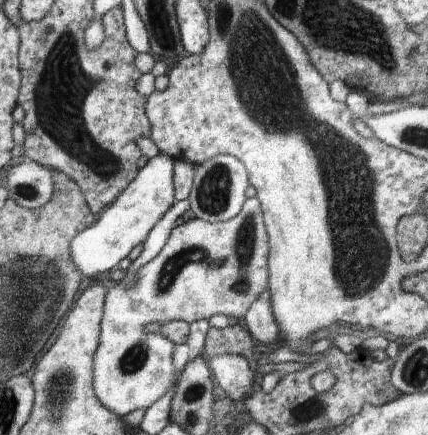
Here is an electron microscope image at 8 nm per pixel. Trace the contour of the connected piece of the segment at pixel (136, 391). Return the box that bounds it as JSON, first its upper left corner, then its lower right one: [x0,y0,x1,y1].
[93,197,269,417]

